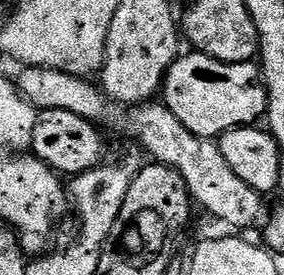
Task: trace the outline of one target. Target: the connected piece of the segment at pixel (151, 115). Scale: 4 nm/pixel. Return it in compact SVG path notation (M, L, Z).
M28 66L21 73L22 75L17 75L16 78L18 91L37 110L67 110L68 112L76 112L76 116L93 122L99 128L105 128L107 131L109 131L108 129L115 130L116 133L123 134L126 138L135 138L151 154L149 157L153 161L164 164L168 168L176 168L176 172L180 172L180 176L184 176L184 184L188 184L191 199L197 205L199 202L216 221L223 222L226 226L235 226L238 229L235 231L238 232L246 232L242 230L250 230L253 226L261 227L263 225L264 219L268 214L268 206L262 203L265 202L263 195L257 194L252 188L248 188L248 184L244 184L244 180L240 180L240 176L236 176L236 172L232 172L231 166L225 162L224 155L220 152L215 139L201 138L196 136L196 132L188 132L188 128L184 128L184 124L180 124L180 120L176 120L176 116L172 116L170 109L161 101L151 100L137 104L120 102L117 98L112 98L109 94L105 94L101 85L94 83L93 86L93 81L77 78L75 74L69 74L63 70L53 70L43 66Z

